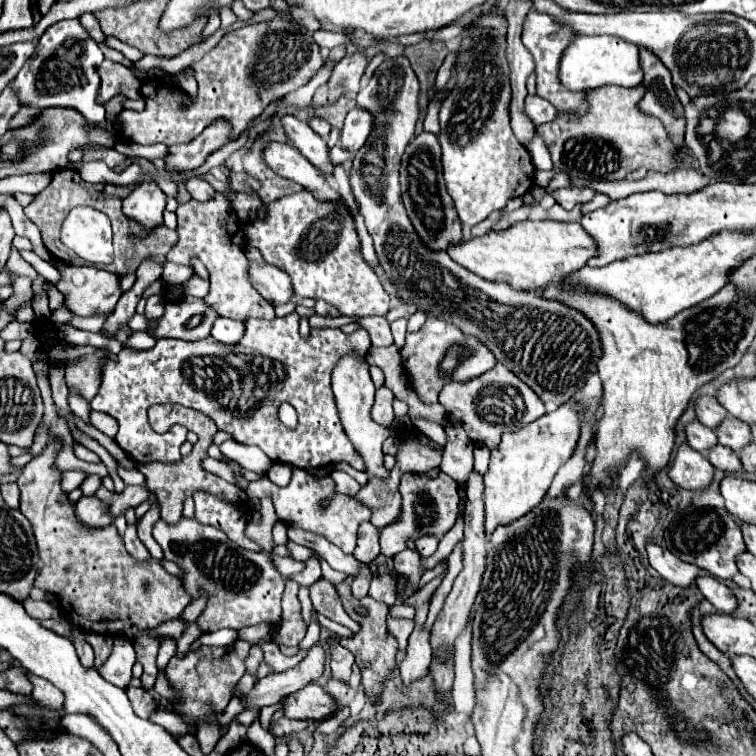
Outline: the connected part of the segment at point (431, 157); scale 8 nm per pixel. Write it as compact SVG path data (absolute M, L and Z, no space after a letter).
M421 133L407 145L401 159L401 193L407 215L423 241L423 245L431 251L447 251L451 245L463 241L461 223L455 213L455 205L445 189L443 173L441 173L441 149L439 141L433 133Z

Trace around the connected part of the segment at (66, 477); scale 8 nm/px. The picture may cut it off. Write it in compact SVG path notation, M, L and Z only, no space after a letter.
M65 471L63 473L63 491L73 491L73 489L77 489L83 481L85 481L85 477L87 477L87 473L83 473L83 471Z

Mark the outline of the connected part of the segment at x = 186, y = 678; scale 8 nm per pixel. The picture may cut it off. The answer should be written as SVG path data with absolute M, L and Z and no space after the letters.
M239 639L229 647L201 647L193 653L187 653L185 657L175 655L169 661L165 677L169 681L169 687L175 691L175 713L185 721L189 733L195 735L199 723L211 723L223 713L231 699L233 685L245 673L245 657L249 655L251 647L253 643Z

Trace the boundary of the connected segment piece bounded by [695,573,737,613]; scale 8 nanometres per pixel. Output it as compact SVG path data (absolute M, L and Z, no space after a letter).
M701 573L697 579L695 579L695 585L697 589L701 591L701 595L717 609L717 611L723 611L723 613L731 613L735 607L737 607L737 599L731 595L731 589L721 583L719 579L707 575L707 573Z

